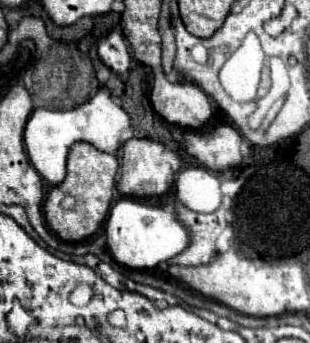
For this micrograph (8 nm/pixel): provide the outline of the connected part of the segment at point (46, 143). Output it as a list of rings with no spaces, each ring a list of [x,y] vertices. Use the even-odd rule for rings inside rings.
[[[102,88],[92,100],[88,100],[86,104],[74,108],[74,110],[46,110],[46,108],[36,108],[30,114],[30,120],[26,124],[26,132],[24,132],[24,144],[26,144],[26,152],[30,162],[34,164],[34,168],[42,174],[42,178],[52,184],[58,186],[66,172],[66,152],[74,142],[88,142],[92,146],[96,146],[102,152],[110,152],[114,154],[120,146],[120,132],[130,126],[130,118],[126,116],[126,112],[112,102],[110,92],[106,88]]]

